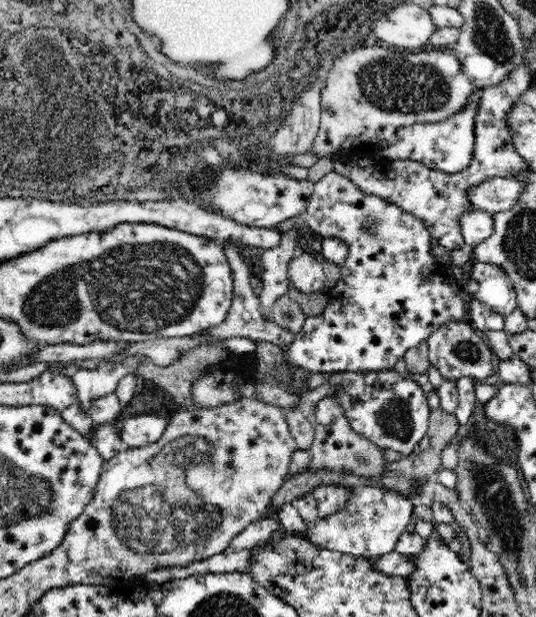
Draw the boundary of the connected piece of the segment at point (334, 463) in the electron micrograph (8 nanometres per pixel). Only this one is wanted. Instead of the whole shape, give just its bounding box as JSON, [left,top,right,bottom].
[286,398,384,478]

